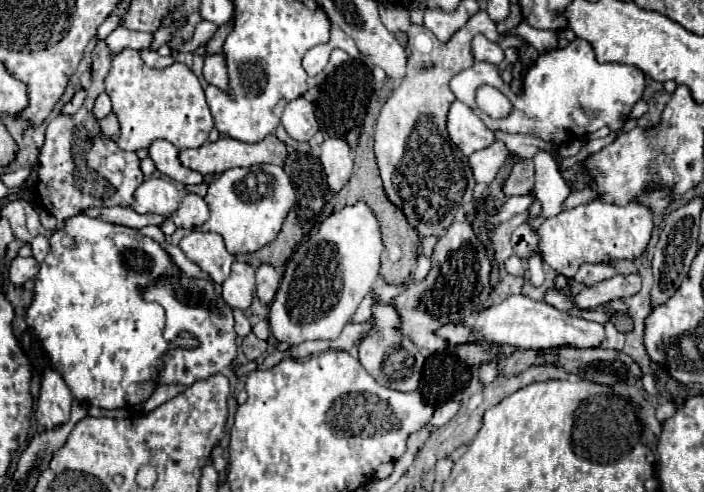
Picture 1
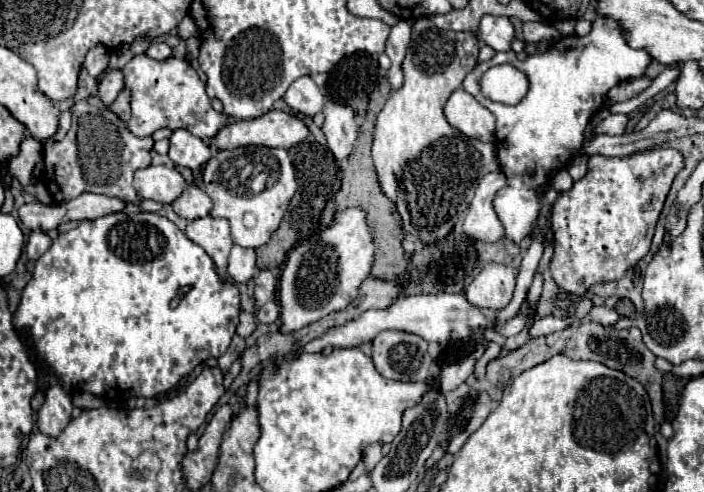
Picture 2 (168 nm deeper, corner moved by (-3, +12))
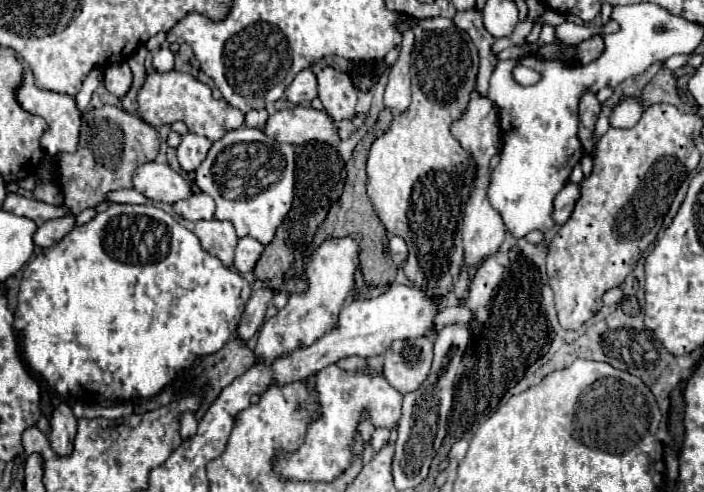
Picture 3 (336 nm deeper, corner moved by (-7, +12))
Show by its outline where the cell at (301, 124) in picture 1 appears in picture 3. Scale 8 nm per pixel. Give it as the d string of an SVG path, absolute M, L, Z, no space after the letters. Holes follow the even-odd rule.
M302 70L286 90L286 100L292 104L312 102L318 96L318 82L312 70Z

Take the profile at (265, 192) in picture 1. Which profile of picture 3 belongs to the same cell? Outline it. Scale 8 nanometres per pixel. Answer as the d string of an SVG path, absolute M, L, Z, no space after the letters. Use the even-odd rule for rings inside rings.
M258 128L226 132L196 170L196 184L216 200L218 220L232 222L240 238L252 236L266 246L294 202L294 148L270 140Z

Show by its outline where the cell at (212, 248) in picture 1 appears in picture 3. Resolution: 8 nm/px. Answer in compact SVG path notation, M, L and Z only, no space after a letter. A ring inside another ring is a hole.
M200 220L194 226L194 234L200 238L202 248L212 256L220 258L224 266L230 266L234 260L234 250L238 236L230 222L220 220Z

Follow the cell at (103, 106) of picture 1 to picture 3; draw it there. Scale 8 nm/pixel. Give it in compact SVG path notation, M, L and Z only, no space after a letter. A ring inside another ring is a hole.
M126 62L110 64L104 70L104 86L116 98L122 98L128 92L130 84L132 84L132 72L130 72L130 68L128 68Z

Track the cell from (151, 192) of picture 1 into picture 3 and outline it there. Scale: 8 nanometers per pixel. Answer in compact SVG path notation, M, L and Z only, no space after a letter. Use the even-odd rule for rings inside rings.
M146 162L134 172L134 188L154 202L176 204L192 194L190 184L168 164Z

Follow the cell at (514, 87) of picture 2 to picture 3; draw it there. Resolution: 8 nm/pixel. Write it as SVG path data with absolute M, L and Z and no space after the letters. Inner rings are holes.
M520 64L512 70L512 76L514 76L514 80L516 80L520 86L532 86L532 84L536 84L536 82L542 78L536 70L526 68L526 66L520 66Z

